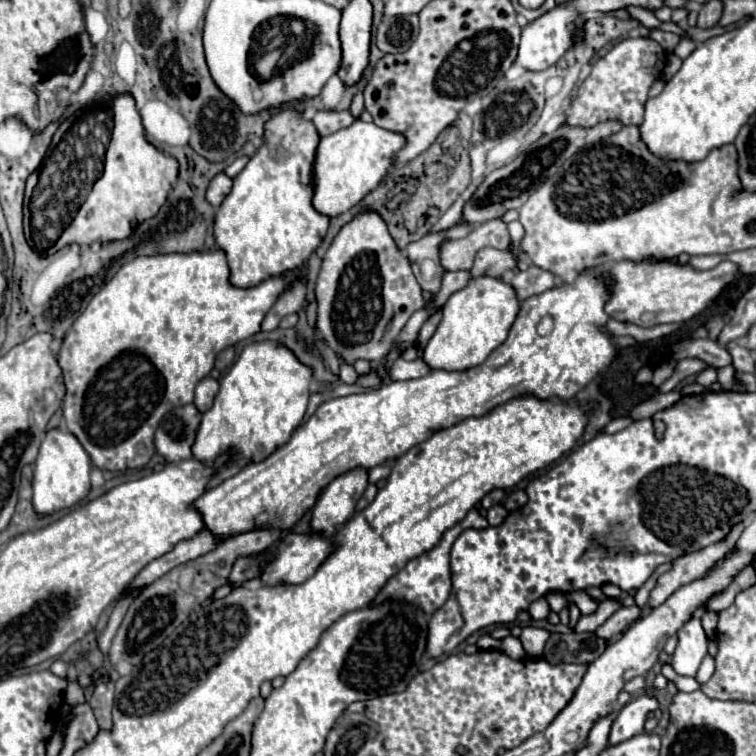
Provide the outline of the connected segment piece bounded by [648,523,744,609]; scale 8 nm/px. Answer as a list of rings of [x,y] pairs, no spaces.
[[[738,523],[722,543],[676,559],[674,567],[668,573],[658,577],[656,587],[652,589],[648,599],[648,607],[650,609],[660,607],[678,587],[684,587],[686,583],[692,583],[694,579],[700,579],[702,575],[706,575],[706,571],[716,563],[716,559],[720,559],[730,547],[734,547],[742,529],[744,529],[744,523]]]

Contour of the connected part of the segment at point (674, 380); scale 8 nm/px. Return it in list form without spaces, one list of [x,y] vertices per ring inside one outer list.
[[[682,359],[682,361],[678,361],[676,371],[672,373],[672,377],[666,379],[666,381],[658,387],[658,391],[660,391],[660,393],[668,393],[668,391],[672,391],[674,387],[678,387],[682,381],[686,381],[688,377],[694,377],[696,373],[700,373],[700,371],[706,369],[706,367],[708,367],[708,365],[702,363],[702,361],[698,361],[698,359]]]

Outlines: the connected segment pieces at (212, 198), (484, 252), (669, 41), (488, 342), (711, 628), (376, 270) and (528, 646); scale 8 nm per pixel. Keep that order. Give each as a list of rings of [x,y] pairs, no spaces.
[[[220,173],[212,179],[212,183],[208,187],[208,193],[206,193],[206,199],[214,207],[218,207],[222,203],[222,199],[226,199],[226,195],[230,193],[230,187],[232,187],[232,179],[226,173]]]
[[[488,247],[488,249],[480,249],[476,253],[474,267],[472,267],[470,275],[472,277],[478,277],[478,275],[500,277],[506,271],[510,271],[514,265],[516,265],[516,261],[514,261],[510,251],[498,251],[498,249],[490,249]]]
[[[650,31],[648,37],[654,39],[654,41],[658,41],[662,45],[662,49],[668,51],[668,53],[672,53],[674,47],[678,45],[678,41],[680,41],[680,37],[676,33],[664,33],[664,31]]]
[[[492,277],[470,279],[462,291],[444,303],[442,321],[424,349],[424,363],[434,371],[466,371],[466,367],[478,367],[506,339],[518,309],[516,293],[508,283]]]
[[[705,611],[702,616],[701,623],[709,639],[713,639],[716,637],[717,622],[717,613],[712,611]]]
[[[372,209],[354,215],[334,237],[314,293],[318,301],[316,325],[304,343],[312,353],[320,353],[320,343],[326,343],[346,365],[354,365],[358,359],[382,361],[410,315],[424,307],[410,259],[396,247],[386,221]]]
[[[524,627],[522,635],[518,639],[522,641],[526,655],[532,657],[532,659],[538,659],[538,657],[542,657],[546,641],[550,639],[550,631],[538,629],[538,627]]]

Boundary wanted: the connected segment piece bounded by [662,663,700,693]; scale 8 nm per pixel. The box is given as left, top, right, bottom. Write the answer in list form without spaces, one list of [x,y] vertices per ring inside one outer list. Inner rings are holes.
[[[664,663],[664,665],[662,665],[662,675],[666,675],[666,679],[668,679],[668,681],[672,681],[672,683],[674,683],[680,691],[684,691],[684,693],[690,693],[690,691],[700,689],[700,683],[698,683],[696,679],[678,675],[678,673],[672,669],[672,665],[670,665],[670,663]]]

